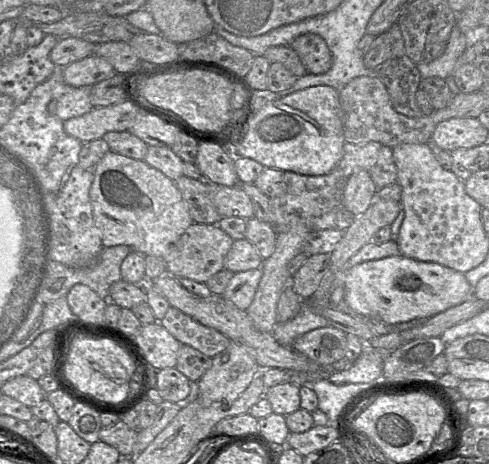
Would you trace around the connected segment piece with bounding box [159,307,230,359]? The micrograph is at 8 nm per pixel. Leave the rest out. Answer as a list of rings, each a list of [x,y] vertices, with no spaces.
[[[169,307],[159,323],[181,345],[188,345],[211,359],[230,343],[220,332],[200,324],[174,307]]]

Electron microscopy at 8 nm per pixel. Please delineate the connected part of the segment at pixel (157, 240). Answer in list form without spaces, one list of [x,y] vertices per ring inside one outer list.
[[[111,151],[94,166],[93,174],[89,196],[103,247],[125,245],[132,251],[161,257],[167,262],[167,248],[194,223],[175,182],[144,160]]]

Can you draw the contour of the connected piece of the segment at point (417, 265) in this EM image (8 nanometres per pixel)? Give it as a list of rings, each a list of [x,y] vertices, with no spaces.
[[[402,254],[365,261],[344,268],[345,305],[354,313],[396,325],[429,319],[473,296],[465,274],[435,262],[418,261]]]

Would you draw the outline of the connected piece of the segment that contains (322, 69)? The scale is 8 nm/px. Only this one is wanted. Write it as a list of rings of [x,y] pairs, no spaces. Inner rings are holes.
[[[317,34],[300,35],[289,46],[298,54],[310,74],[324,74],[332,66],[332,54],[325,40]]]

